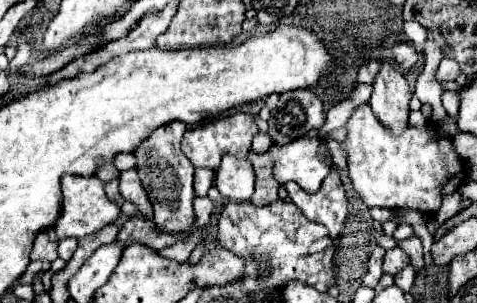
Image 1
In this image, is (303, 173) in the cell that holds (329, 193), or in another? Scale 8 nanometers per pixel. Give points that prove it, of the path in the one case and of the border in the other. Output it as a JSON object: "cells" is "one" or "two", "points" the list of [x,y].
{"cells":"two","points":[[285,186],[287,183],[295,182],[307,193],[317,193],[325,177],[329,175],[333,167]]}

